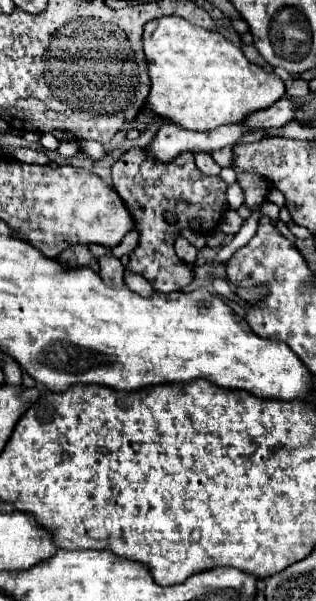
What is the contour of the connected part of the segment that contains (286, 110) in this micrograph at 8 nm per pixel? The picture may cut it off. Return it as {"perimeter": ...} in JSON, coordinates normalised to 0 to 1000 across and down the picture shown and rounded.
{"perimeter":[[[889,163],[864,176],[851,176],[839,183],[820,183],[807,190],[788,190],[769,200],[769,210],[782,210],[788,216],[877,213],[877,210],[902,210],[908,203],[921,203],[934,190],[940,190],[940,173],[908,166],[908,163]]]}

